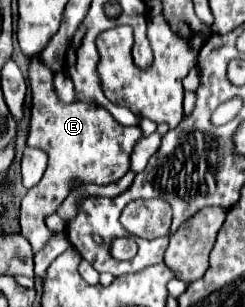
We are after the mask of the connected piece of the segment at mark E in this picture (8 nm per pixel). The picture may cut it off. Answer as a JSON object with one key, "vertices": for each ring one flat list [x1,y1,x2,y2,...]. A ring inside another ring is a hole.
{"vertices":[[37,59,31,61,29,79,33,91,33,109,27,145,43,149,49,155,49,167,39,185,29,189,21,201,21,235,29,239,35,251,41,251,55,235,51,229,47,229,45,217,57,211,73,185,109,185,119,181,129,171,131,151,143,133,139,127,125,127,117,123,105,109,97,105,61,103,53,91,53,73]]}

